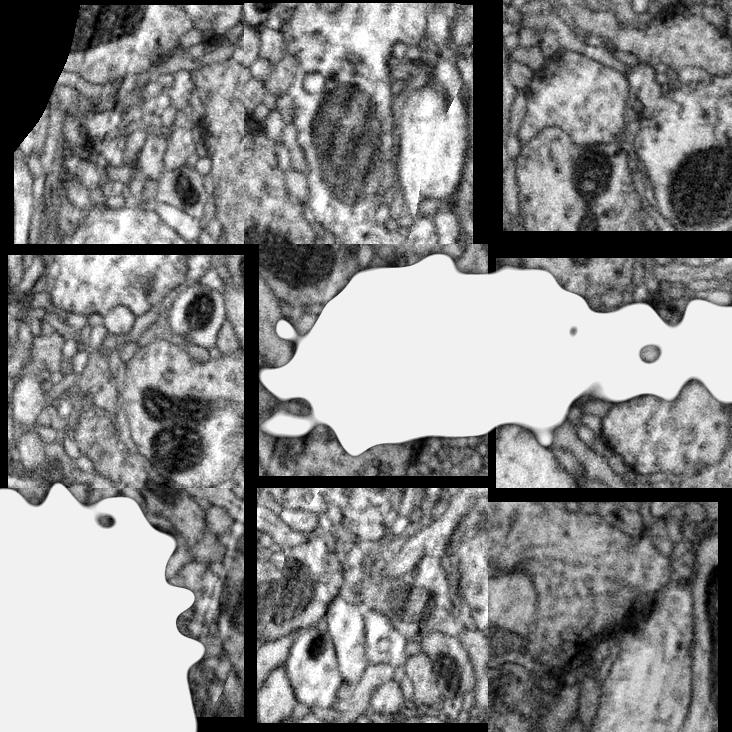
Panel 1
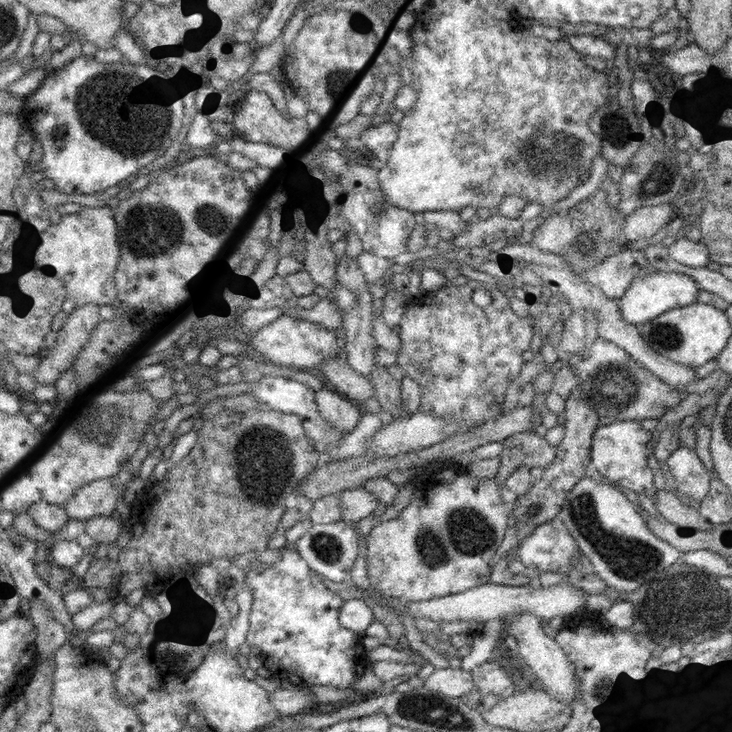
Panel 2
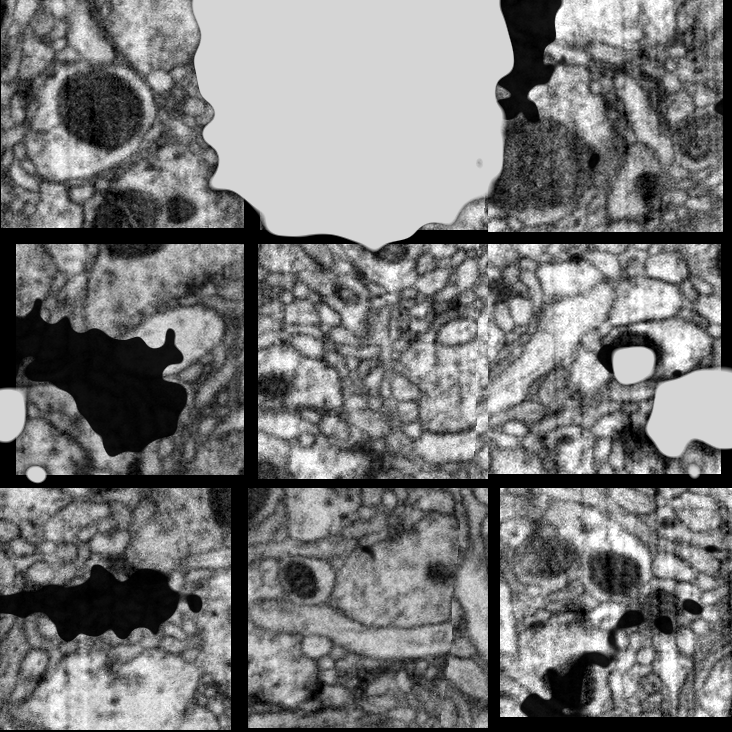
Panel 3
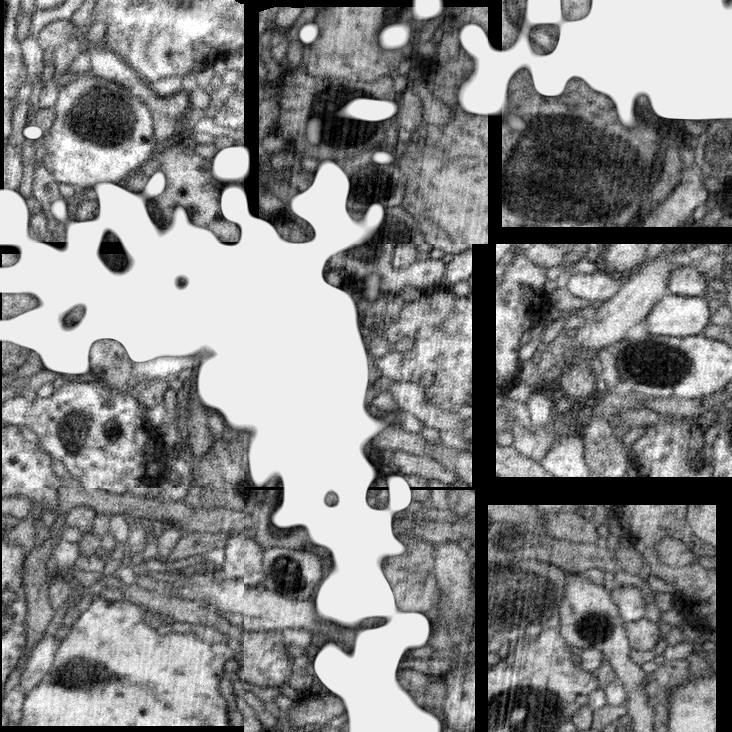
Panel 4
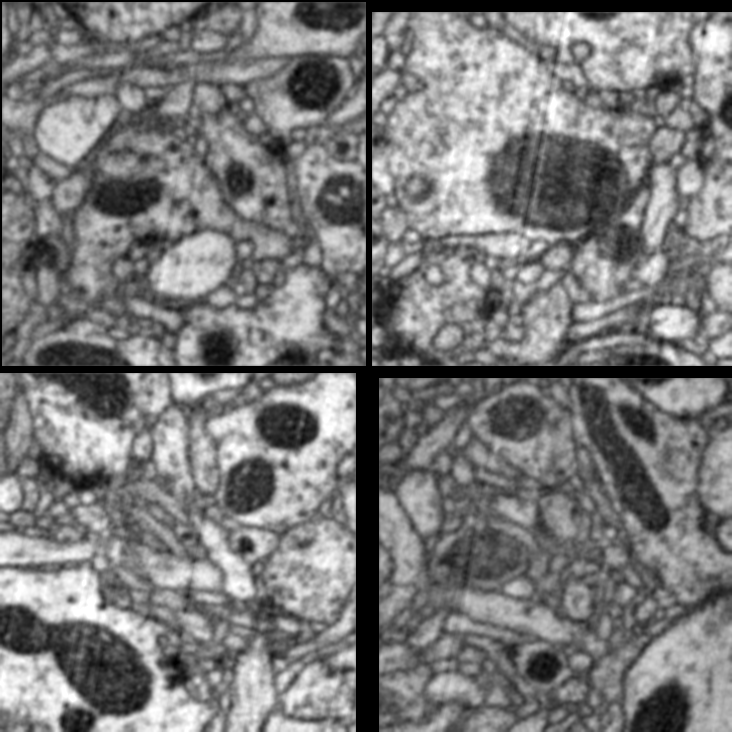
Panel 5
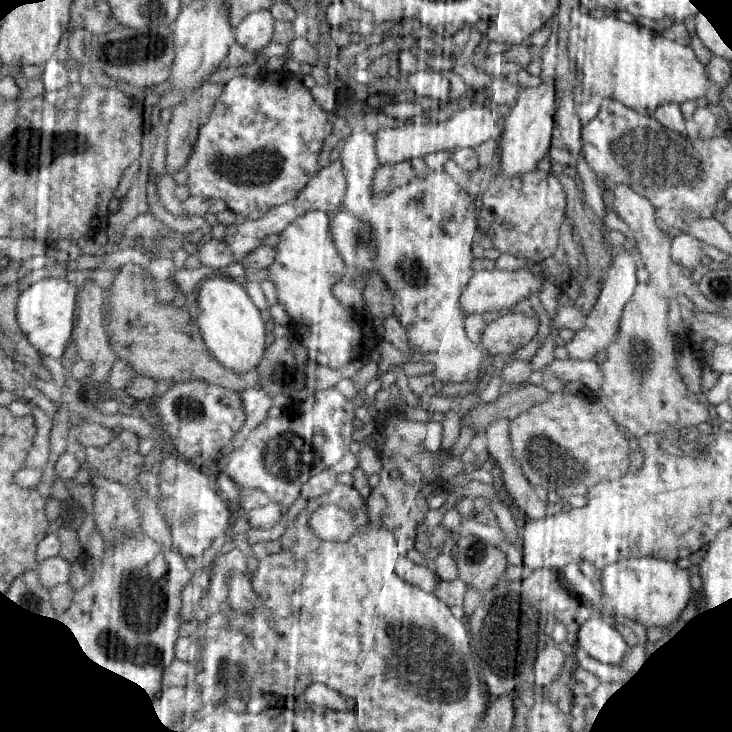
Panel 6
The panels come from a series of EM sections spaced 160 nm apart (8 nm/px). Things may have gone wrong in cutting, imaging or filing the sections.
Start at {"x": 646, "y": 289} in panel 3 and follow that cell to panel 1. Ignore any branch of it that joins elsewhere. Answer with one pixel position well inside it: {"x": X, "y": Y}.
{"x": 344, "y": 623}

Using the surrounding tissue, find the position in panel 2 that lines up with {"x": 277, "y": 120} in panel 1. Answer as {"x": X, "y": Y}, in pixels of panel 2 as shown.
{"x": 115, "y": 495}

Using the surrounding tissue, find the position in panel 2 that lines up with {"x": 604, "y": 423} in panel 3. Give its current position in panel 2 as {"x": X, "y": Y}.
{"x": 642, "y": 415}

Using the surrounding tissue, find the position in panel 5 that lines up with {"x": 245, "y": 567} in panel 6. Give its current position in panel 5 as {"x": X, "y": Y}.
{"x": 395, "y": 103}

